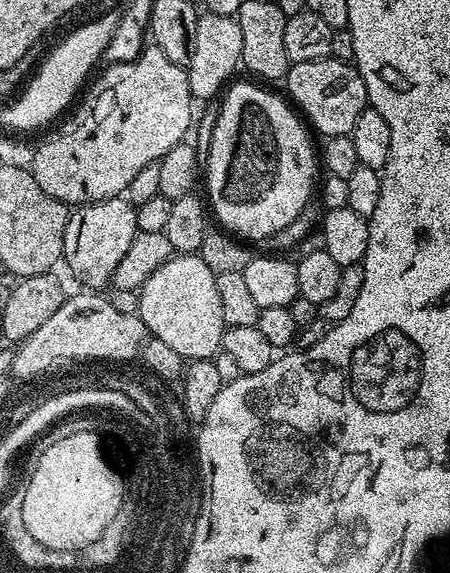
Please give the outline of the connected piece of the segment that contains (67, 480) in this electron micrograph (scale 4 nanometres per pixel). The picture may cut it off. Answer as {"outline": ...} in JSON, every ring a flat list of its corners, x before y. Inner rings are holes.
{"outline":[[92,432,61,435,40,453,40,460,24,487,22,518,30,537,50,549,80,547,80,543,96,539,100,527,108,523,108,515,114,514,121,493,116,475,110,474,101,456,96,438]]}

